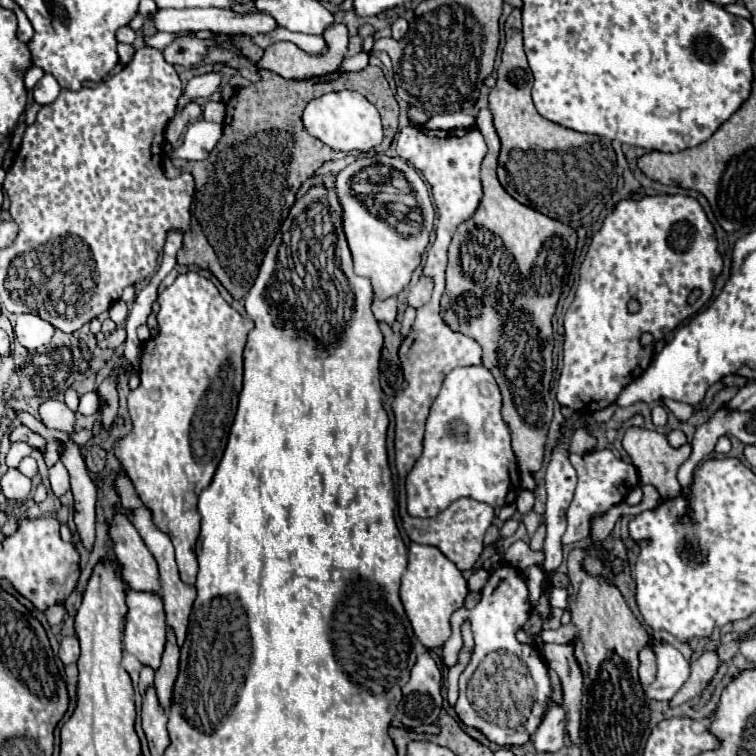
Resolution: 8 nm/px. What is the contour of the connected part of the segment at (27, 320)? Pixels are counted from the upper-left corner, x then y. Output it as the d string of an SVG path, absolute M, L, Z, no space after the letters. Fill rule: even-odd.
M21 314L21 316L17 316L15 338L29 352L43 350L43 346L47 346L47 342L51 342L53 332L55 332L55 328L49 322L41 320L37 314Z

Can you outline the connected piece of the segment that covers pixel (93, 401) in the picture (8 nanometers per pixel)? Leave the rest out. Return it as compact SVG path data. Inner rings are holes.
M91 390L91 392L87 392L87 394L83 394L83 396L81 396L79 412L81 412L81 414L85 414L85 416L93 416L93 414L97 414L97 412L99 412L101 404L103 404L103 400L101 400L99 392L97 392L97 390Z

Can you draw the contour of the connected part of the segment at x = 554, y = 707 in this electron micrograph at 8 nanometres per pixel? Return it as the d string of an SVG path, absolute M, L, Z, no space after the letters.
M551 704L537 732L533 734L533 744L537 752L557 752L565 740L567 712L561 704Z

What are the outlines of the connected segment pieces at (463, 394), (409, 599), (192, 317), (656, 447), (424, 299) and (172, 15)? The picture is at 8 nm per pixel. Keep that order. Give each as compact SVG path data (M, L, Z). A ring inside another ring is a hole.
M467 366L455 368L443 382L439 396L431 406L431 414L427 418L423 454L407 476L407 510L411 516L429 518L443 512L451 502L459 498L473 498L477 502L485 502L493 508L501 508L505 504L515 502L521 490L519 484L519 468L515 454L511 450L511 436L501 418L501 392L491 376L491 372L483 366ZM455 418L463 418L467 422L467 438L451 438L447 434L447 422L455 422Z
M417 542L409 544L409 566L401 580L401 602L415 636L425 648L431 650L445 644L445 640L451 636L449 618L457 608L463 606L467 592L467 580L463 578L461 570L439 548Z
M181 272L175 282L159 294L157 302L161 306L157 312L159 332L155 338L141 344L141 384L127 396L133 430L115 442L113 454L133 480L139 498L153 512L155 526L171 536L181 580L185 584L193 584L197 576L195 542L201 522L197 500L211 484L227 446L239 402L239 390L243 386L243 348L247 344L247 334L255 324L251 318L245 318L231 308L219 294L217 286L197 272Z
M631 426L631 430L625 432L623 436L623 448L625 452L631 456L635 468L639 470L639 478L641 482L645 484L653 484L659 494L663 498L669 498L669 496L677 496L681 492L681 486L677 482L677 468L685 462L685 458L689 458L692 448L689 443L681 446L679 450L671 448L669 442L667 442L667 436L659 434L659 432L653 432L653 430L645 430L645 428L637 428L637 426Z
M421 276L419 282L409 290L409 300L407 304L411 308L419 308L423 304L427 304L431 300L431 290L433 290L433 282L427 276Z
M159 8L153 16L151 22L159 32L189 32L189 30L211 30L211 32L227 32L227 34L261 34L261 32L271 32L277 28L277 22L263 12L255 14L237 14L233 10L223 10L223 8L185 8L185 10L175 10L175 8Z

